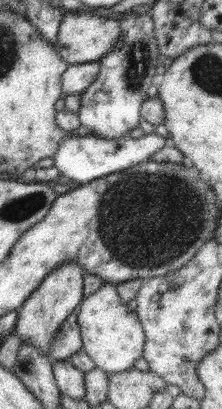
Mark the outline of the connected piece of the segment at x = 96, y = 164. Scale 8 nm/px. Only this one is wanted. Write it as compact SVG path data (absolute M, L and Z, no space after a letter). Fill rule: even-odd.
M146 133L142 138L114 138L114 140L104 140L104 138L96 138L96 136L66 136L60 142L60 148L54 156L54 167L60 171L60 174L67 176L70 180L76 182L90 182L108 174L116 172L124 172L126 168L140 164L140 162L148 162L152 154L160 148L164 148L170 142L157 133Z

